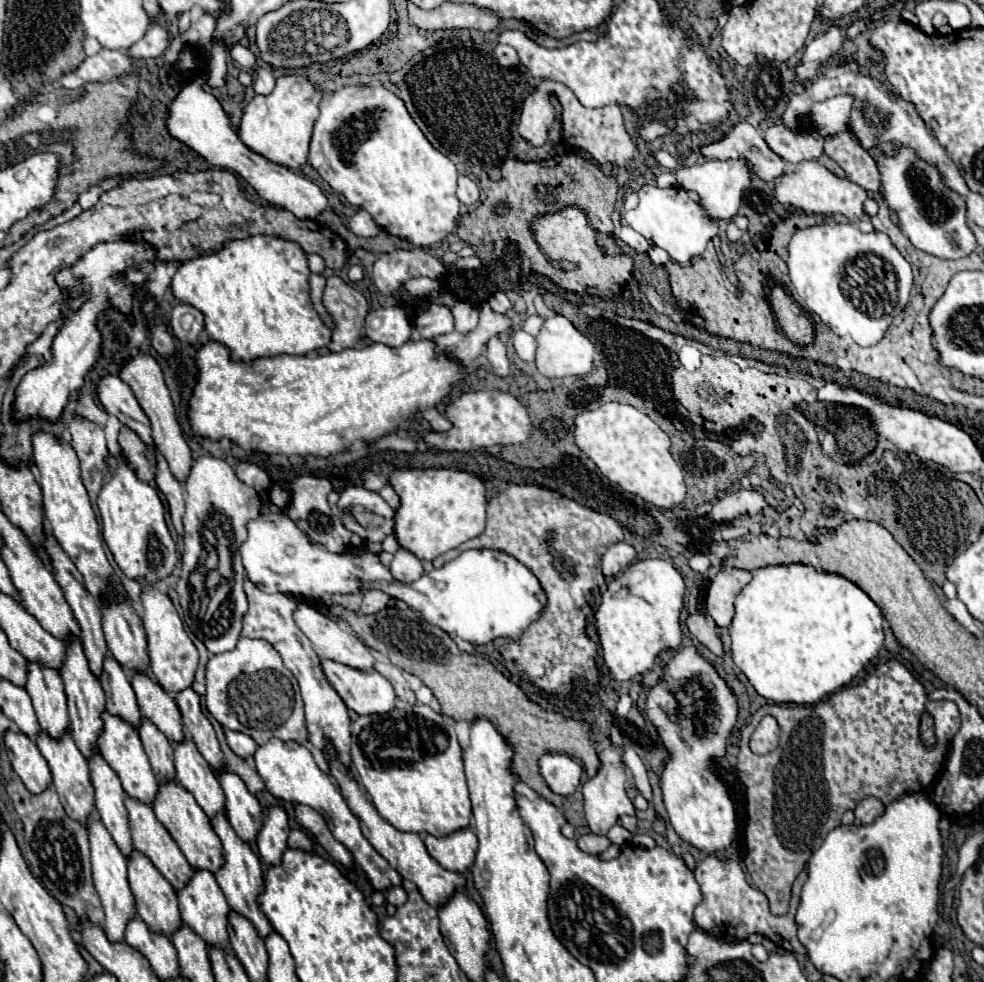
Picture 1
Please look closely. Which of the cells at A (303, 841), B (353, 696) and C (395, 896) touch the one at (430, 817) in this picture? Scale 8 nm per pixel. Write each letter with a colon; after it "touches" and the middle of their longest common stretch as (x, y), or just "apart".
A: apart
B: touches (380, 713)
C: apart

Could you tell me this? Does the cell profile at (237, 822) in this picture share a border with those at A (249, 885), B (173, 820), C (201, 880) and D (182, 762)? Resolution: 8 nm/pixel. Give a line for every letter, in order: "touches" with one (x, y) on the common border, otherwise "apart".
A: touches (234, 830)
B: apart
C: apart
D: touches (223, 792)

